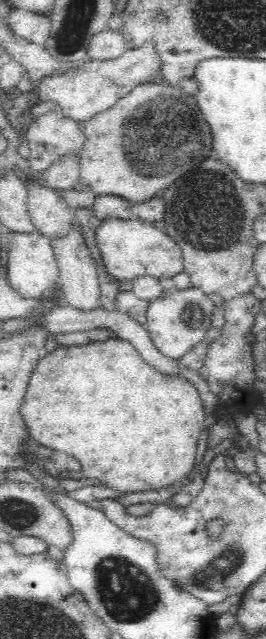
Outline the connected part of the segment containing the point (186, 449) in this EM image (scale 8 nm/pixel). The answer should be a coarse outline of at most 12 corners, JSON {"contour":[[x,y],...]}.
{"contour":[[115,336],[59,347],[23,406],[80,476],[194,468],[199,390]]}

